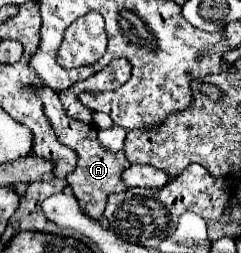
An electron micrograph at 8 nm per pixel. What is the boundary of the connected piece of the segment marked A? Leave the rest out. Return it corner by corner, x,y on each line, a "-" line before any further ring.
38,88
36,94
44,102
44,114
46,114
48,122
52,124
52,128
56,130
58,140
78,154
78,164
76,164
74,172
68,174
68,178
66,178
68,186
72,188
76,200
80,202
80,208
84,208
84,214
88,214
94,220
102,220
108,194
128,190
128,186
122,182
122,172
130,166
128,158
124,156
122,150
120,152
110,152
104,146
100,146
100,142
96,138
98,130
92,124
84,124
84,122
76,122
76,120
68,118
64,108
62,108
62,104
60,104
60,98
58,98
58,94
54,90

